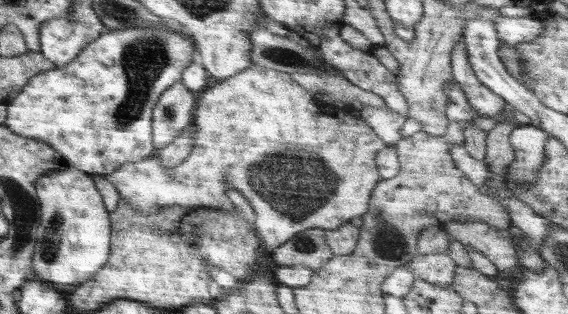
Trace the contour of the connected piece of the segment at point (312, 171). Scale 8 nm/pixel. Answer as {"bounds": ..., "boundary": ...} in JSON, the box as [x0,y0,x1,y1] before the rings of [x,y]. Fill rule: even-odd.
{"bounds":[103,65,386,253],"boundary":[[[251,65],[241,71],[239,75],[227,79],[221,83],[212,84],[207,87],[199,96],[199,105],[195,111],[195,120],[193,120],[194,130],[194,147],[191,154],[183,163],[168,169],[162,165],[159,159],[151,156],[147,159],[137,161],[135,163],[125,163],[111,174],[103,175],[103,178],[113,184],[119,192],[121,198],[125,199],[132,209],[140,213],[156,213],[161,207],[200,207],[221,209],[233,211],[234,204],[227,198],[225,194],[227,187],[235,187],[243,197],[247,199],[249,206],[255,212],[256,220],[254,222],[255,229],[261,241],[264,241],[266,252],[272,253],[277,247],[288,242],[292,236],[300,232],[307,231],[310,228],[324,228],[326,231],[339,228],[342,224],[349,223],[354,216],[364,215],[368,211],[368,204],[371,202],[372,194],[376,189],[376,185],[380,183],[379,168],[376,164],[376,156],[386,147],[381,137],[378,137],[369,126],[368,122],[363,121],[360,117],[349,116],[348,112],[342,109],[335,109],[327,106],[323,102],[314,100],[313,94],[307,89],[301,87],[296,81],[293,81],[291,75],[272,70],[271,68],[263,68],[257,65]]]}

